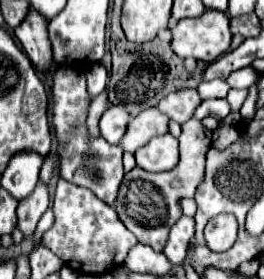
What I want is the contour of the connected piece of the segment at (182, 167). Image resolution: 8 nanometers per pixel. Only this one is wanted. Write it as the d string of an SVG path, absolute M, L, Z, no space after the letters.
M190 119L182 123L182 153L180 163L164 173L148 173L140 167L134 167L130 173L124 175L120 183L120 191L114 203L114 209L120 217L120 221L130 229L140 243L150 245L154 251L162 251L164 243L168 239L170 227L182 217L180 199L194 197L194 191L204 175L204 153L210 147L210 131L202 127L200 121Z

